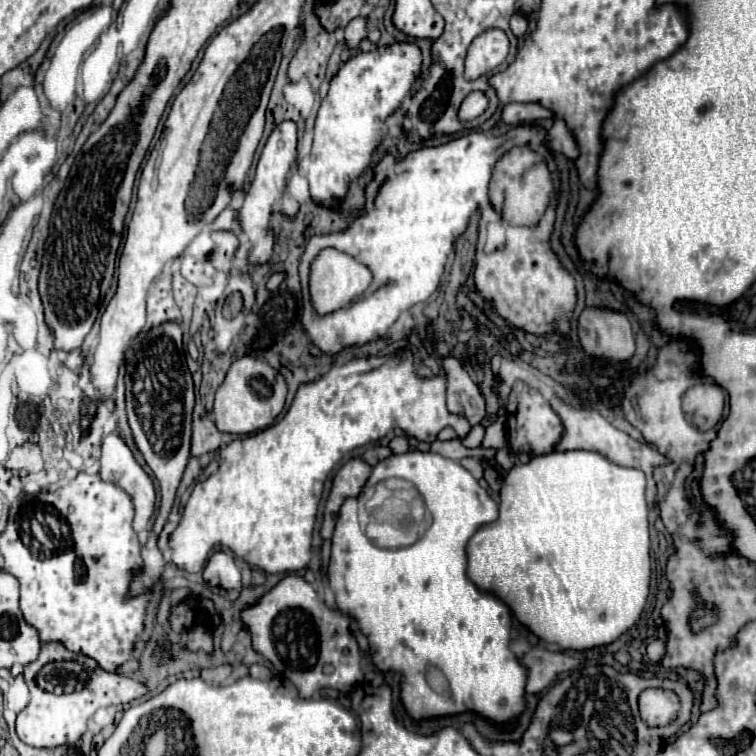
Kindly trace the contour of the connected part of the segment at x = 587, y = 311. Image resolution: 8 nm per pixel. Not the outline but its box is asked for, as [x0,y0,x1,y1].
[579,307,635,363]

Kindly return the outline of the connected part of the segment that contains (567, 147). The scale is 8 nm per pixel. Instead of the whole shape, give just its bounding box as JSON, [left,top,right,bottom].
[547,119,579,159]

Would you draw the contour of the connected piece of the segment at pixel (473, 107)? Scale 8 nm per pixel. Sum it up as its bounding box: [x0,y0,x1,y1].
[459,91,489,121]

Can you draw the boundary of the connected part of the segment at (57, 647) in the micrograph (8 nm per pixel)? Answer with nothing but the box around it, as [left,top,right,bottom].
[17,643,149,749]

